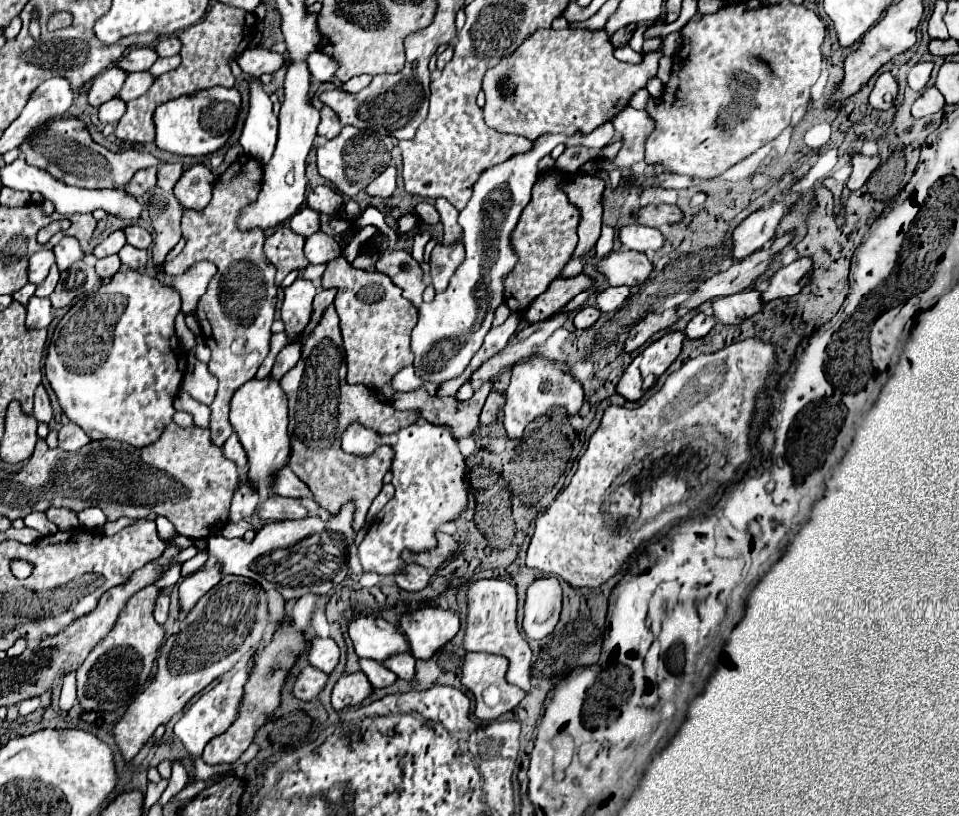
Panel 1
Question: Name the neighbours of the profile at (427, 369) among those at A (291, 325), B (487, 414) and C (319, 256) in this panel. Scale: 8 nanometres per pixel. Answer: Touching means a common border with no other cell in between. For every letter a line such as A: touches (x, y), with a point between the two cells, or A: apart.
A: apart
B: apart
C: apart

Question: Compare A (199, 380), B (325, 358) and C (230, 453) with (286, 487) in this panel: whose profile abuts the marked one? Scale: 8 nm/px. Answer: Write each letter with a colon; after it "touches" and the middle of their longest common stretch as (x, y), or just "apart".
A: apart
B: touches (301, 479)
C: apart

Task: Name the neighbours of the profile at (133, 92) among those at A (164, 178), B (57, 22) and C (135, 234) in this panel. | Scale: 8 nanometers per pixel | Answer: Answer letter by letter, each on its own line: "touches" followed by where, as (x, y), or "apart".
A: apart
B: apart
C: apart

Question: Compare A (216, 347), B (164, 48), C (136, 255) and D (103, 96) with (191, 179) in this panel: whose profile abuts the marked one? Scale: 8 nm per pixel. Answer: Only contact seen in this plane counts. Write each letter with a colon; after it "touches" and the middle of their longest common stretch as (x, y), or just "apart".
A: touches (208, 203)
B: apart
C: apart
D: apart

